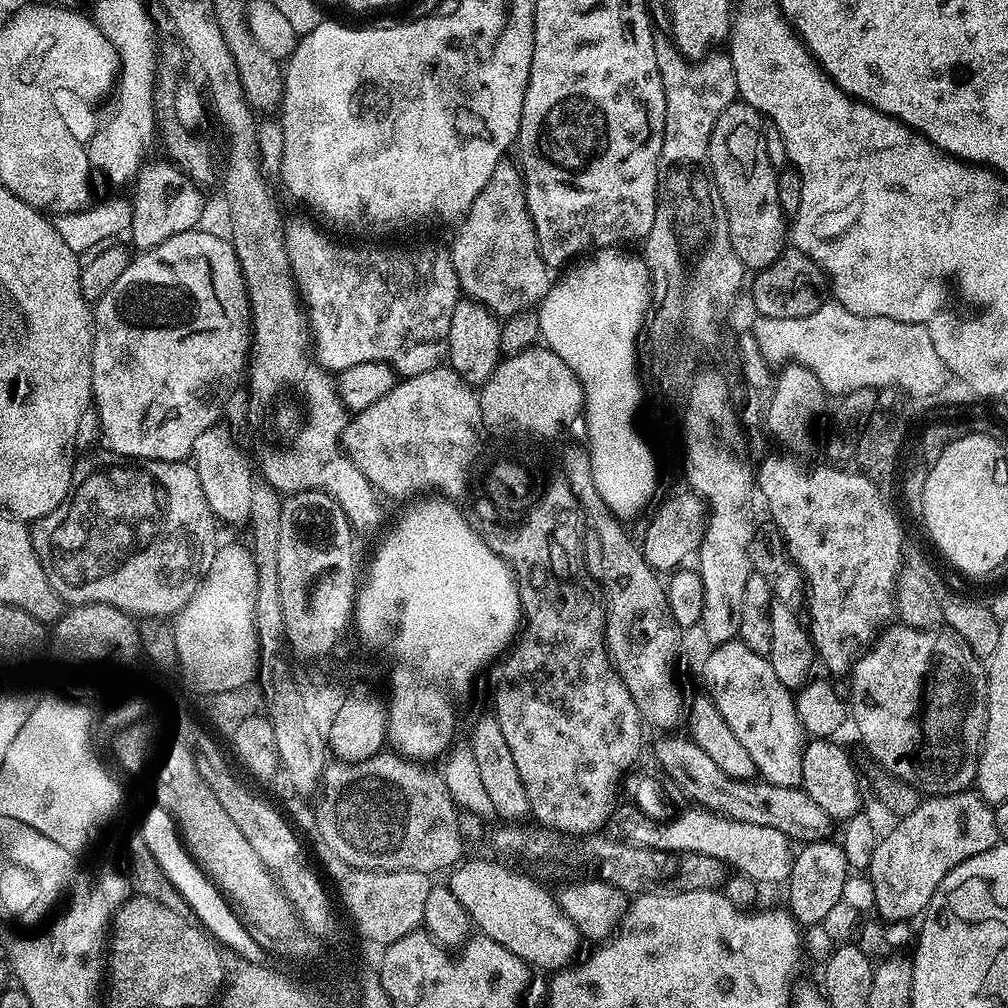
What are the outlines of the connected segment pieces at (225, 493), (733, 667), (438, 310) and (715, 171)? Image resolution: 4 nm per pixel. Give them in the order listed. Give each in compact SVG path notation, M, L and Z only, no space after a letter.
M224 422L210 426L210 430L204 431L192 447L191 463L198 474L198 482L202 482L202 490L206 493L206 500L210 502L210 510L216 515L217 521L243 525L250 514L254 464L249 453L245 449L244 452L236 445L231 430Z
M739 638L715 645L711 651L700 668L700 680L708 691L705 692L707 699L712 701L726 726L730 726L734 738L738 738L750 758L754 758L757 773L767 783L801 787L806 733L796 713L793 693L778 682L768 657L754 654L754 650Z
M308 220L283 225L284 246L292 267L292 279L310 325L314 356L321 368L335 374L362 362L391 364L401 377L422 374L445 359L454 306L462 299L452 253L440 244L421 248L355 248L339 244L319 232Z
M733 102L718 114L718 122L714 122L714 130L710 134L708 161L712 167L712 177L718 186L718 194L722 198L722 206L726 206L728 215L728 233L734 246L734 254L743 262L745 269L759 270L770 266L786 247L786 217L778 202L778 168L771 164L766 156L766 146L762 135L762 117L754 106L743 102Z

